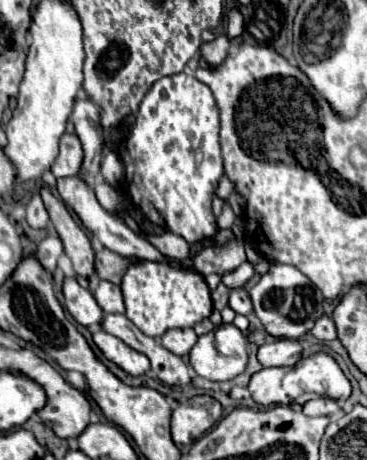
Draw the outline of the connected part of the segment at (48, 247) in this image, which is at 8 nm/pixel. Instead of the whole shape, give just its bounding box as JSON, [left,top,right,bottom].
[36,228,64,272]

